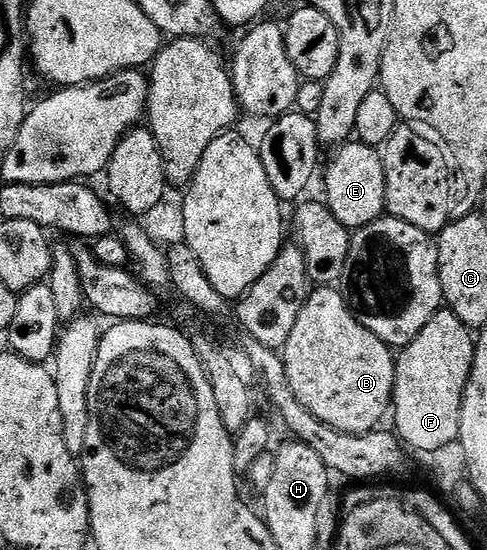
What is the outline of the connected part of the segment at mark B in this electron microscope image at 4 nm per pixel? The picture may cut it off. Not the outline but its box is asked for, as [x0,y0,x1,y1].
[281,286,396,436]

